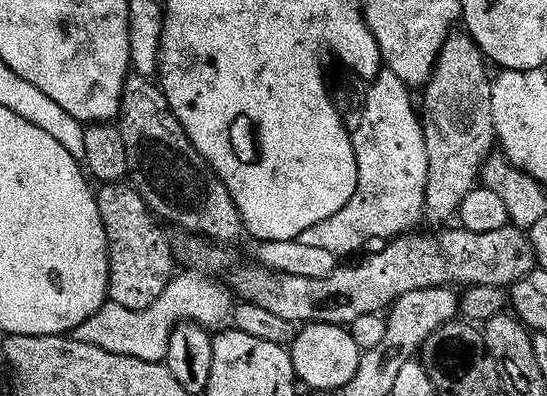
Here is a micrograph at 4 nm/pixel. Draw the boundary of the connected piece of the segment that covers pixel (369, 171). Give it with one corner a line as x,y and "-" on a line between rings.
386,71
382,75
379,85
372,93
371,105
368,107
367,122
364,129
360,129
360,137
356,139
356,147
360,152
360,194
356,201
350,201
352,209
343,209
329,221
323,221
318,227
311,228
301,235
305,247
319,247
330,251
337,259
348,259
351,253
356,253
367,241
380,241
395,239
407,234
420,217
425,216
426,189
428,187
428,152
421,114
412,106
412,97
409,86
398,79
398,75

